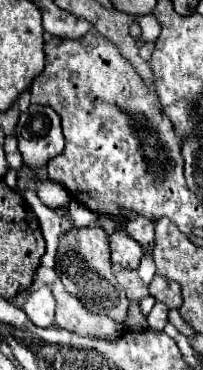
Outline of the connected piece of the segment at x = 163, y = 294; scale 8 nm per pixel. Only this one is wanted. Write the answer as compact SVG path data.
M156 275L148 287L150 287L150 295L156 297L156 301L166 303L170 309L180 309L182 293L180 293L180 285L176 281Z

